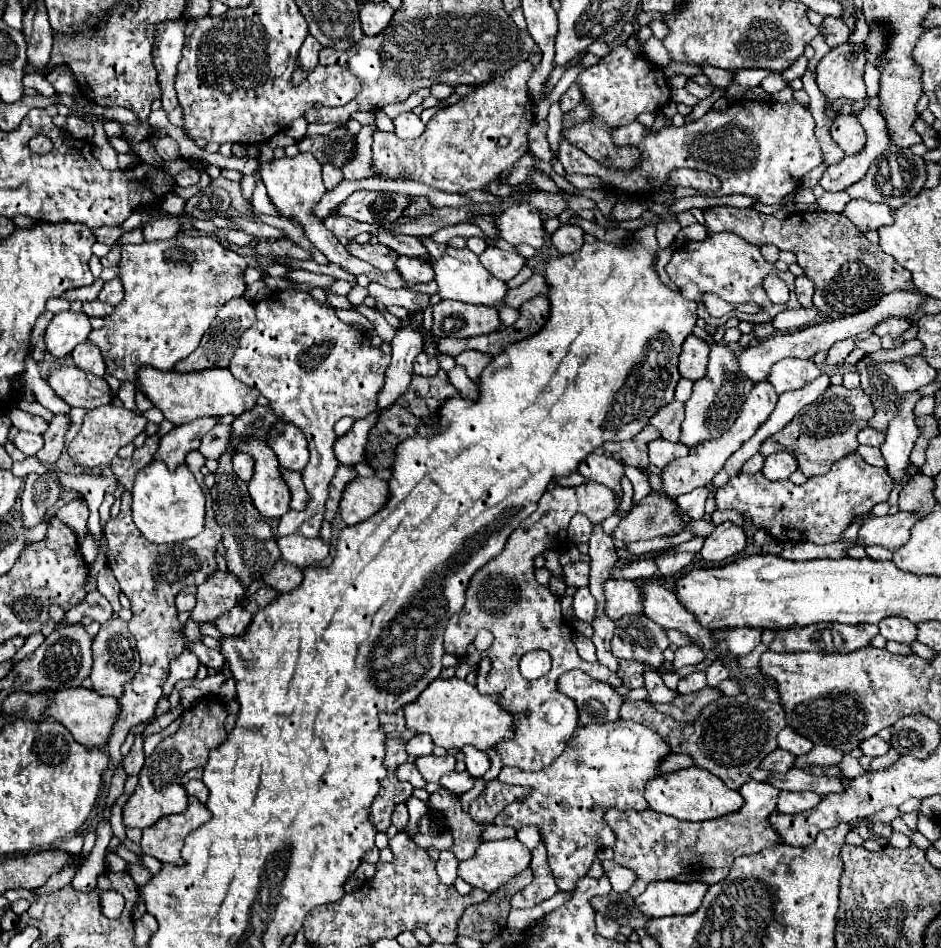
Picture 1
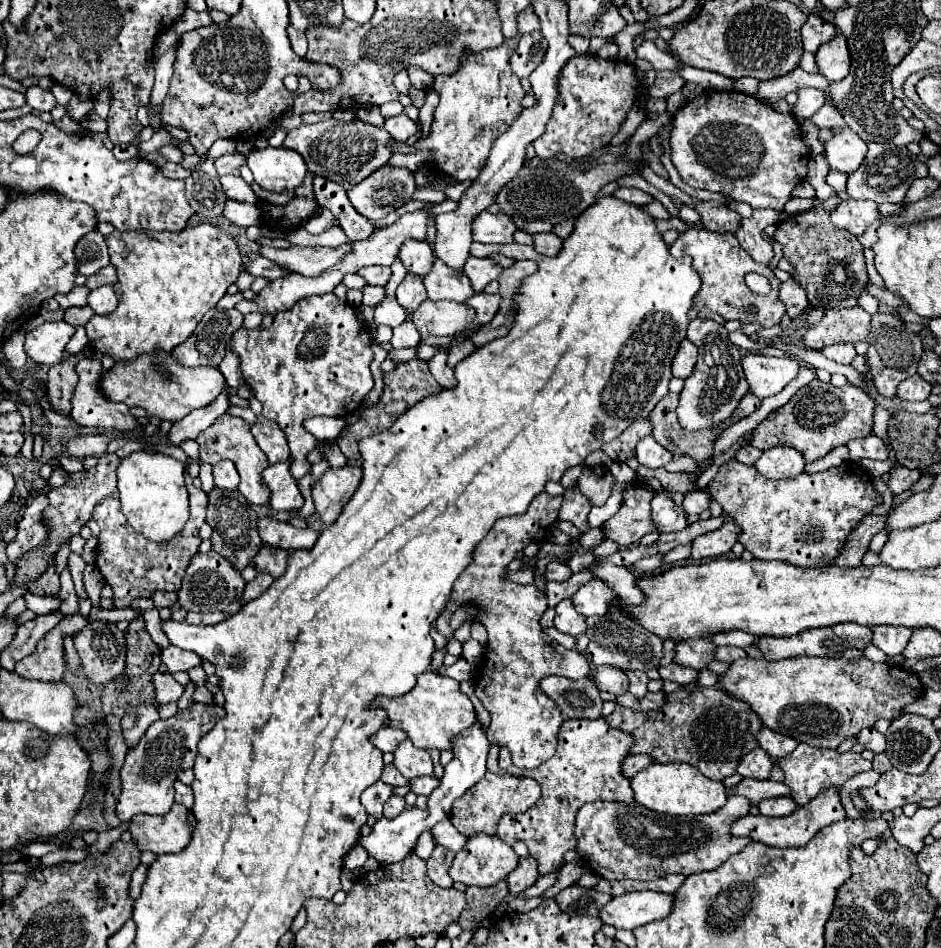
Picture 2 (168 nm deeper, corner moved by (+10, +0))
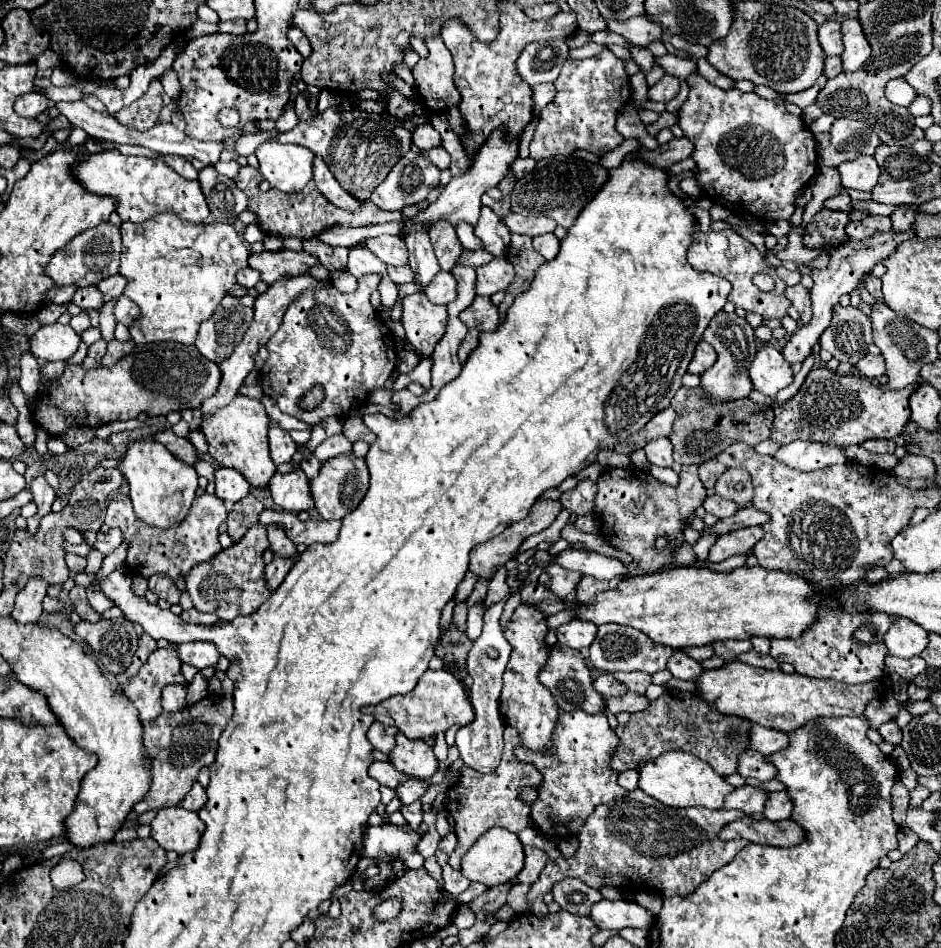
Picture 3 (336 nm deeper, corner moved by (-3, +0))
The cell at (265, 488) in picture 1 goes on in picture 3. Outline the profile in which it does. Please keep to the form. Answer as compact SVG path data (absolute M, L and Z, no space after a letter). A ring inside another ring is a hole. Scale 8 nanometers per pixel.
M238 394L238 398L234 402L230 402L230 406L226 406L226 410L216 410L216 414L212 418L204 420L200 430L204 432L204 436L208 440L208 452L218 466L234 468L234 470L242 472L252 486L266 488L270 478L276 472L276 464L270 458L270 450L268 450L268 442L266 442L268 422L270 420L268 420L268 414L266 414L262 402L250 400L242 394Z

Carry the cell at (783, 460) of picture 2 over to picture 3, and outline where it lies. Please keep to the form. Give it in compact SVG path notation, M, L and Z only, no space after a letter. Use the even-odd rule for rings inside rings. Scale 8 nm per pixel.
M794 440L790 444L780 446L780 450L774 454L778 462L782 462L788 468L800 470L800 472L812 472L822 470L838 462L846 462L842 448L838 446L824 446L816 442L804 442Z

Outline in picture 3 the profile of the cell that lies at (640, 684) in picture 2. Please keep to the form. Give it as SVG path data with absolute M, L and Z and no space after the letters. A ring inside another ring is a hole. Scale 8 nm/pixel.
M616 672L614 678L620 678L622 684L626 684L636 694L644 694L652 684L652 676L648 676L646 672Z

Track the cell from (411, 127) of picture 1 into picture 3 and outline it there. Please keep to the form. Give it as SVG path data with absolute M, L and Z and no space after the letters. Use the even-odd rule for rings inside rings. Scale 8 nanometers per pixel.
M430 122L414 124L412 138L414 138L414 146L418 146L418 148L434 148L440 144L440 134L432 128Z

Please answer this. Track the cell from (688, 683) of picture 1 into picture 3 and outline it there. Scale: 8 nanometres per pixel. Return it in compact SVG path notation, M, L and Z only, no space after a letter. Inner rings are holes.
M676 650L670 660L668 660L668 670L672 672L674 678L680 678L680 680L696 680L702 676L704 668L700 666L700 662L692 660L690 656L686 656L684 652Z

